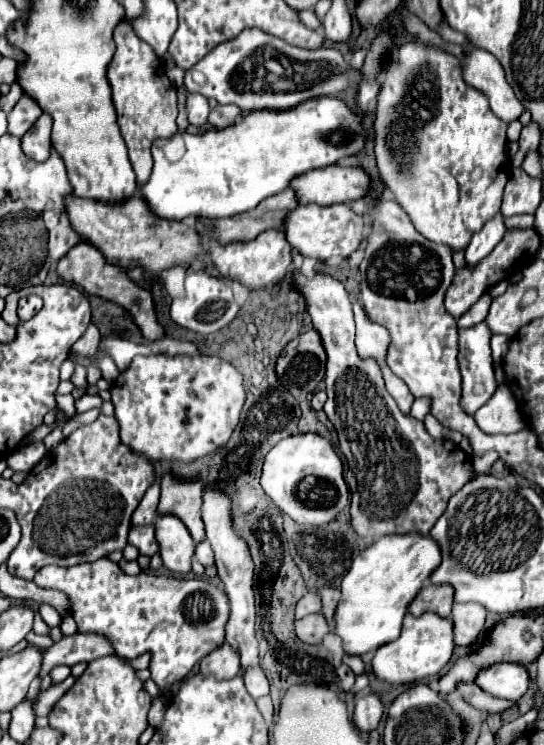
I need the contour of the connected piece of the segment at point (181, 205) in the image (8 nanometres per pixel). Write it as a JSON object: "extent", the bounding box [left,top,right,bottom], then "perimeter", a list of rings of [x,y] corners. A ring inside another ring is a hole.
{"extent":[138,97,366,221],"perimeter":[[[320,97],[284,111],[248,113],[226,129],[208,129],[200,135],[178,132],[185,144],[184,155],[170,161],[163,151],[169,139],[156,139],[152,143],[152,175],[144,185],[138,185],[138,191],[156,217],[176,221],[190,215],[208,219],[232,217],[254,209],[264,197],[288,189],[290,179],[296,175],[362,151],[366,131],[360,123],[362,115],[348,109],[342,101]]]}

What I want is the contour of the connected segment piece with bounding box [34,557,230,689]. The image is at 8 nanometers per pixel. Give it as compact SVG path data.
M102 557L94 563L72 567L46 565L36 573L34 583L64 591L72 601L72 617L78 631L102 633L112 641L120 657L130 659L150 653L152 661L148 671L152 681L162 689L170 689L174 683L182 681L206 653L224 643L230 607L226 593L210 581L150 573L130 577L122 573L118 563Z

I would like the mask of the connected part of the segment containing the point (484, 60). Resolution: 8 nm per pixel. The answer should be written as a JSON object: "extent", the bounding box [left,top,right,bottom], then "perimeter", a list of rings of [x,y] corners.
{"extent":[462,47,524,123],"perimeter":[[[474,47],[468,49],[462,73],[468,85],[478,87],[478,91],[488,95],[490,109],[504,123],[520,119],[520,115],[524,113],[524,105],[514,97],[514,91],[504,77],[504,69],[502,65],[498,65],[498,59],[492,53]]]}

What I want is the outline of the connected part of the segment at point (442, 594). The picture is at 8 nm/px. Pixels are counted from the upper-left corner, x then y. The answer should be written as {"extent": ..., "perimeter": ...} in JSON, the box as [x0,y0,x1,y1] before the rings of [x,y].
{"extent":[408,585,452,617],"perimeter":[[[424,585],[420,589],[420,593],[412,599],[412,603],[408,605],[408,611],[414,617],[420,617],[422,613],[430,611],[436,613],[440,617],[450,617],[450,609],[452,609],[452,589],[450,585]]]}

